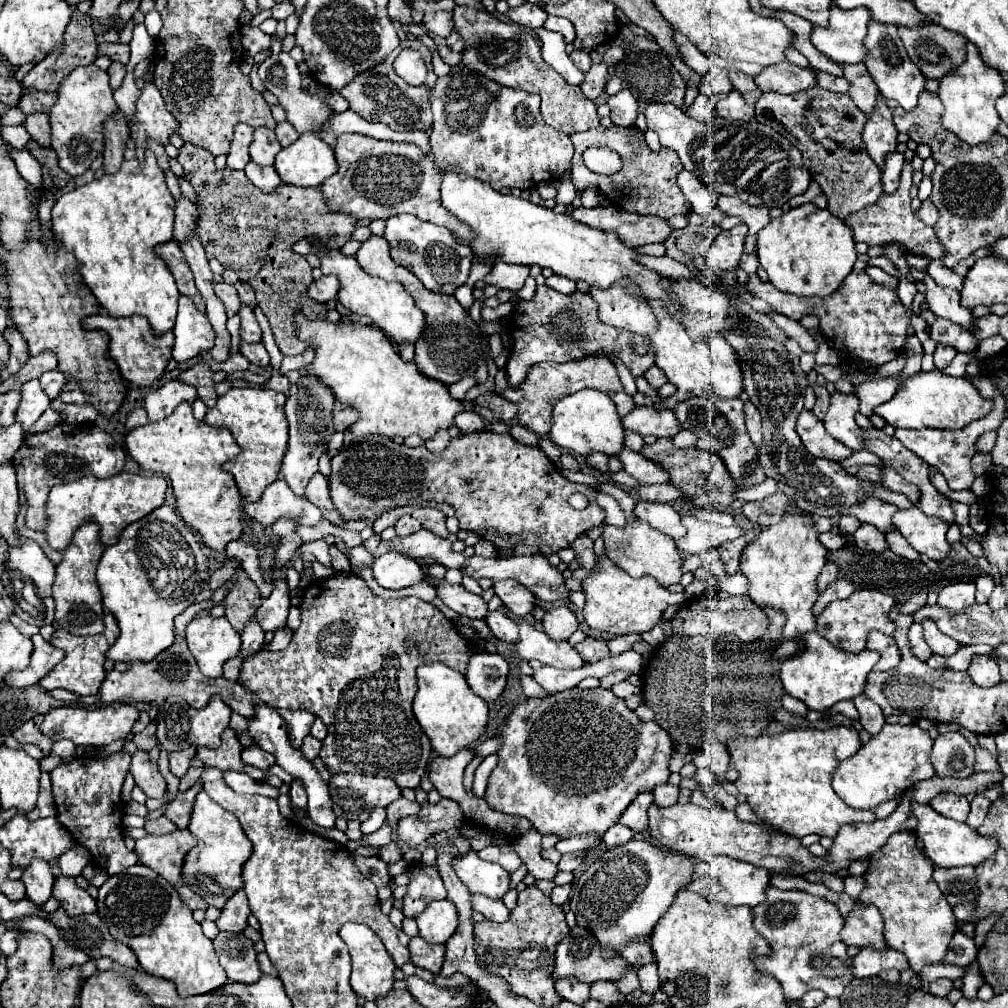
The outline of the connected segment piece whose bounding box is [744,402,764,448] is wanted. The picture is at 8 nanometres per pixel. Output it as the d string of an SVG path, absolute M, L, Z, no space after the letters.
M748 402L746 406L744 406L744 412L746 412L746 428L748 428L748 434L750 434L750 438L752 438L752 442L756 444L756 448L760 446L760 442L762 442L762 428L760 428L760 424L762 424L762 418L760 418L760 412L752 406L752 402Z

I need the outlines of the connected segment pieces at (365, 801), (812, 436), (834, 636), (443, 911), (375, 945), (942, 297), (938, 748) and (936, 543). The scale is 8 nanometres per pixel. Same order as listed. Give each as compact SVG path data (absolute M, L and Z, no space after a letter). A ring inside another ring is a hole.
M336 774L329 780L330 792L336 792L336 816L364 822L374 808L388 808L402 796L392 778L368 774Z
M810 410L800 412L800 416L796 420L796 432L798 432L802 444L806 446L806 450L814 456L842 460L852 454L850 448L844 448L840 442L836 442L832 436L826 434L824 424Z
M858 590L846 600L834 600L832 604L828 604L828 608L816 618L816 632L848 652L860 652L866 648L868 632L872 630L878 630L882 634L894 632L894 622L888 618L894 604L896 604L894 598L888 594L876 590Z
M434 900L416 918L416 922L420 928L420 936L428 944L446 944L458 928L456 906L452 906L452 902L448 900Z
M348 922L340 928L340 938L346 942L350 956L352 956L352 978L350 978L352 990L358 996L362 996L364 1000L372 1000L372 1002L376 998L386 996L392 990L396 966L394 966L394 960L390 958L388 950L384 948L382 940L366 924L354 924L354 922Z
M926 278L926 302L930 304L930 310L938 318L946 318L954 324L958 324L964 330L974 328L974 316L970 310L960 306L960 294L950 288L940 288L932 278Z
M960 732L940 734L930 760L938 776L968 778L974 774L974 746Z
M912 506L908 510L898 510L892 522L896 530L930 560L944 562L950 556L952 546L946 540L948 524L944 520L926 516L916 506Z

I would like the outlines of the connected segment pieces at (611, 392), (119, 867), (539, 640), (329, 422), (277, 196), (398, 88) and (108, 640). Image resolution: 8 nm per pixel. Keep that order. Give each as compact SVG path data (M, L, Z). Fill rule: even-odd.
M588 356L588 358L564 362L564 364L556 364L556 362L536 364L536 366L532 366L532 370L528 370L526 380L520 384L520 388L514 390L512 386L506 386L500 396L504 396L506 400L518 404L518 414L516 414L518 424L528 426L536 434L548 434L548 430L552 428L552 418L550 418L552 416L552 406L556 406L556 402L562 396L574 394L574 392L584 390L584 388L594 388L594 390L600 390L600 392L608 394L612 398L612 402L616 404L620 418L624 418L626 414L630 414L636 408L632 396L624 392L624 386L618 378L616 366L604 356Z
M116 752L104 760L74 760L50 772L52 792L56 802L58 822L72 834L72 838L88 848L92 860L102 866L108 876L120 874L138 862L136 854L124 846L122 838L122 802L120 790L130 766L130 754Z
M518 620L520 624L520 640L516 642L518 654L524 660L538 660L542 664L554 666L554 668L582 668L584 660L576 652L576 648L564 640L564 642L552 642L544 634L544 630L538 630L536 626Z
M302 368L300 372L304 372L302 382L290 384L290 394L284 406L284 414L290 424L290 442L288 452L282 460L282 478L288 482L296 496L304 498L310 478L318 472L318 458L328 450L332 434L336 432L332 418L336 398L332 398L332 390L320 386L320 382L316 382L316 378L312 378L312 374L306 372L306 368Z
M184 144L184 148L180 148L178 162L188 170L186 180L194 186L196 194L200 194L200 222L196 234L206 250L206 258L216 258L224 268L234 268L240 280L254 288L258 306L270 320L280 352L284 356L302 354L308 348L308 342L296 338L296 322L292 322L292 314L302 310L306 318L324 320L328 308L326 304L308 298L306 292L314 278L308 276L308 262L304 256L292 252L292 244L310 234L318 236L328 248L342 248L352 238L358 218L352 218L352 214L328 212L320 188L282 184L276 192L264 194L244 172L230 168L218 170L212 154L194 144Z
M404 40L400 42L400 46L386 58L386 62L358 74L348 86L344 86L340 90L340 94L348 100L350 104L350 110L360 114L364 120L370 120L370 122L382 122L386 126L390 126L392 130L428 130L432 126L432 112L430 112L430 98L428 98L428 92L430 88L434 86L437 76L432 70L432 64L430 64L430 50L420 42L420 40ZM408 46L414 46L420 50L420 54L424 56L426 60L426 66L428 74L426 83L424 86L410 86L406 84L392 68L392 62L394 58L400 54L400 50L408 48Z
M108 612L106 618L104 618L104 632L102 634L96 634L96 636L72 636L68 634L64 628L58 628L52 636L52 646L56 648L62 648L66 652L64 660L54 666L54 670L44 676L38 684L44 688L44 690L56 690L56 688L64 688L64 690L70 690L70 692L76 692L80 696L92 696L92 694L98 694L100 690L100 684L106 676L104 672L104 660L106 660L106 650L112 646L112 642L116 642L118 638L118 624L116 624L116 618Z

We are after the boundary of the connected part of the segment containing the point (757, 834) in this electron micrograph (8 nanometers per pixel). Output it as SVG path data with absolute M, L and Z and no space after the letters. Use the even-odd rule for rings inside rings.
M692 802L688 804L676 804L676 806L668 806L668 808L660 808L656 804L652 804L648 808L648 832L652 834L652 838L656 838L664 848L674 850L674 852L684 852L690 854L700 861L707 861L710 856L716 854L726 854L730 858L736 860L744 860L750 862L754 866L766 868L770 872L794 872L794 866L788 864L784 858L776 858L770 852L770 840L772 840L772 832L768 832L768 826L762 824L748 824L742 822L734 816L734 812L728 810L714 810L714 808L704 808L704 806L696 806Z

